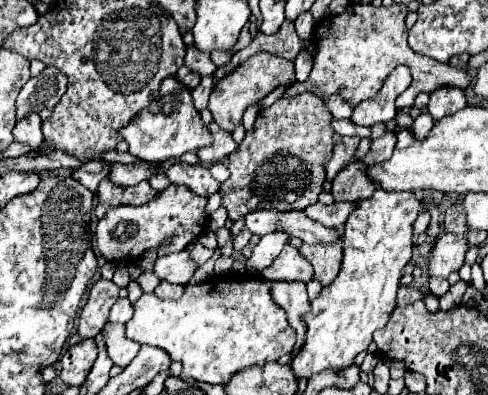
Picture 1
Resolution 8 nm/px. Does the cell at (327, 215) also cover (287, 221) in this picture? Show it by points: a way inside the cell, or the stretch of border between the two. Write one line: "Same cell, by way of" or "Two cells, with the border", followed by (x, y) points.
Two cells, with the border (304, 210), (311, 220), (316, 220), (323, 224), (323, 226), (336, 228), (341, 232)

